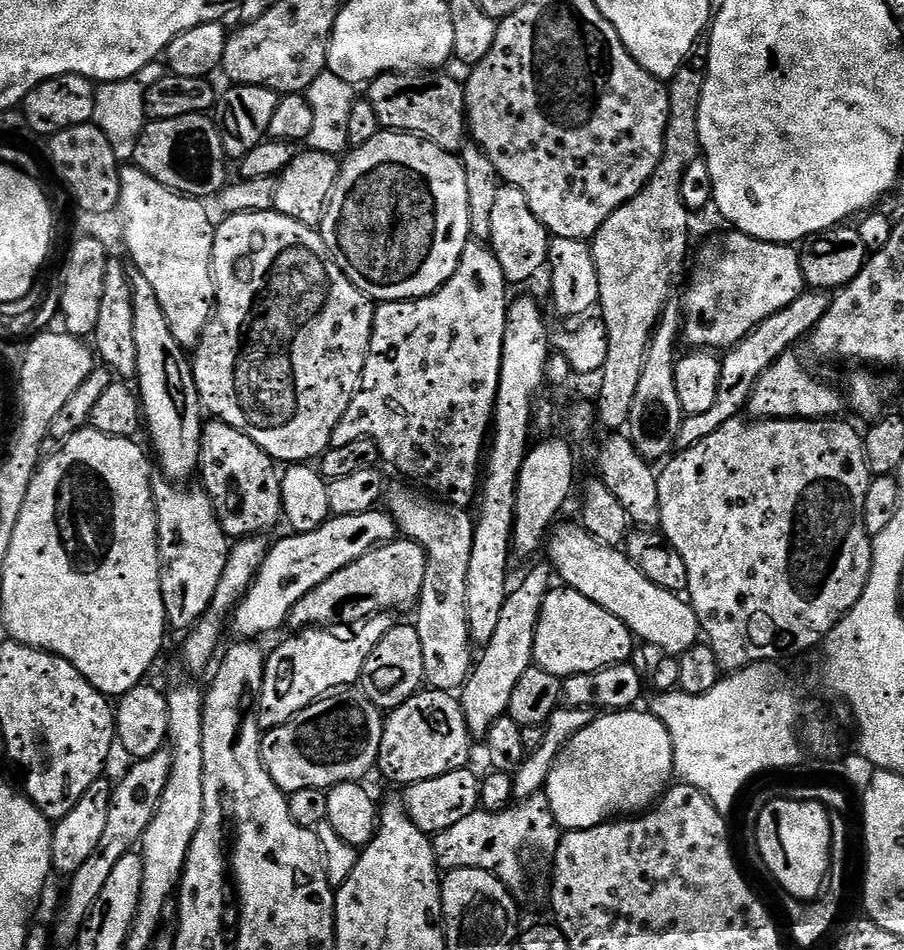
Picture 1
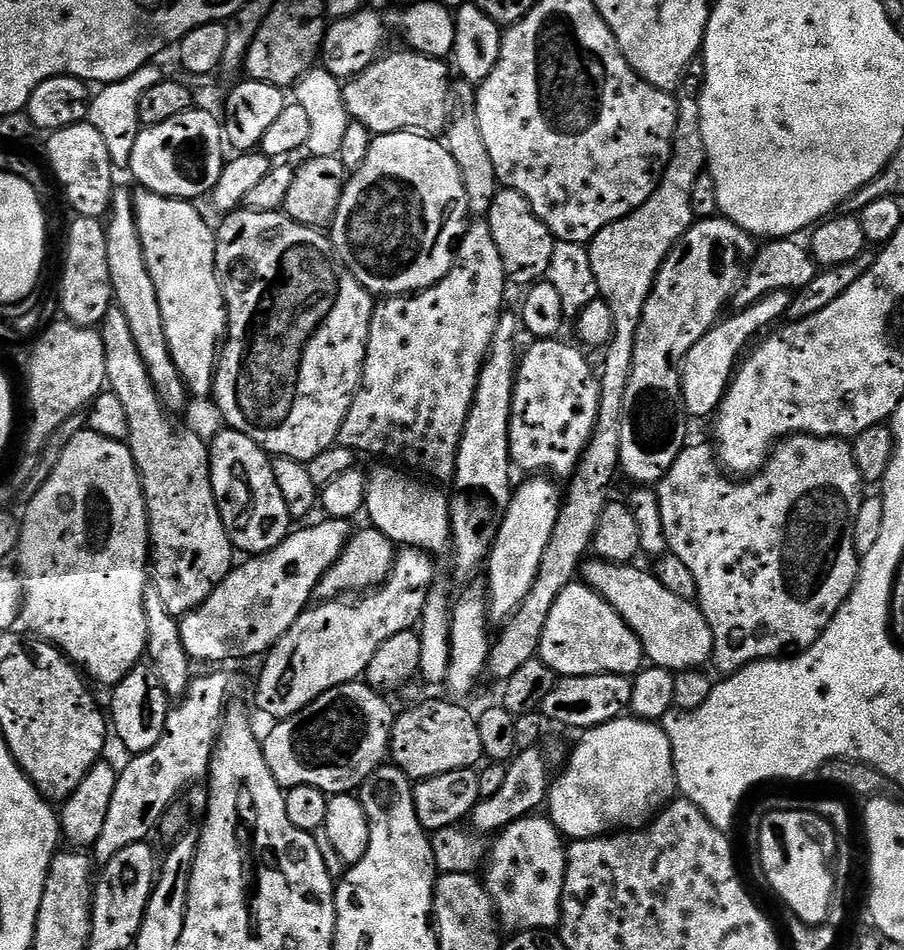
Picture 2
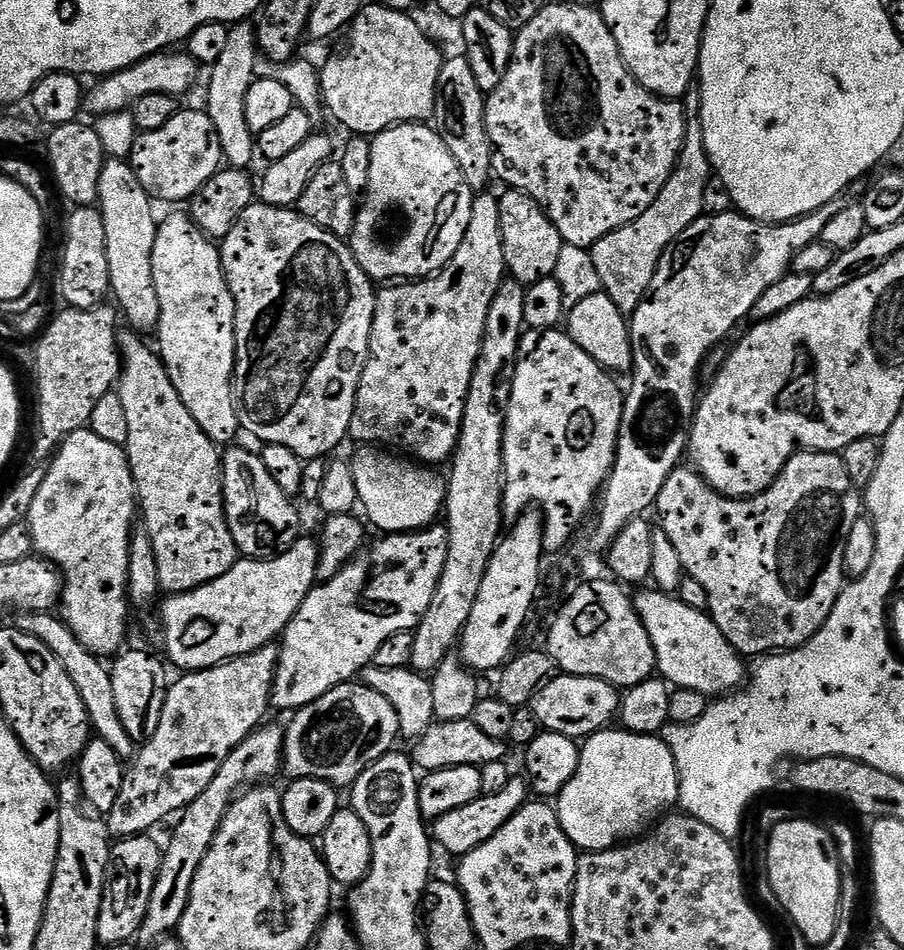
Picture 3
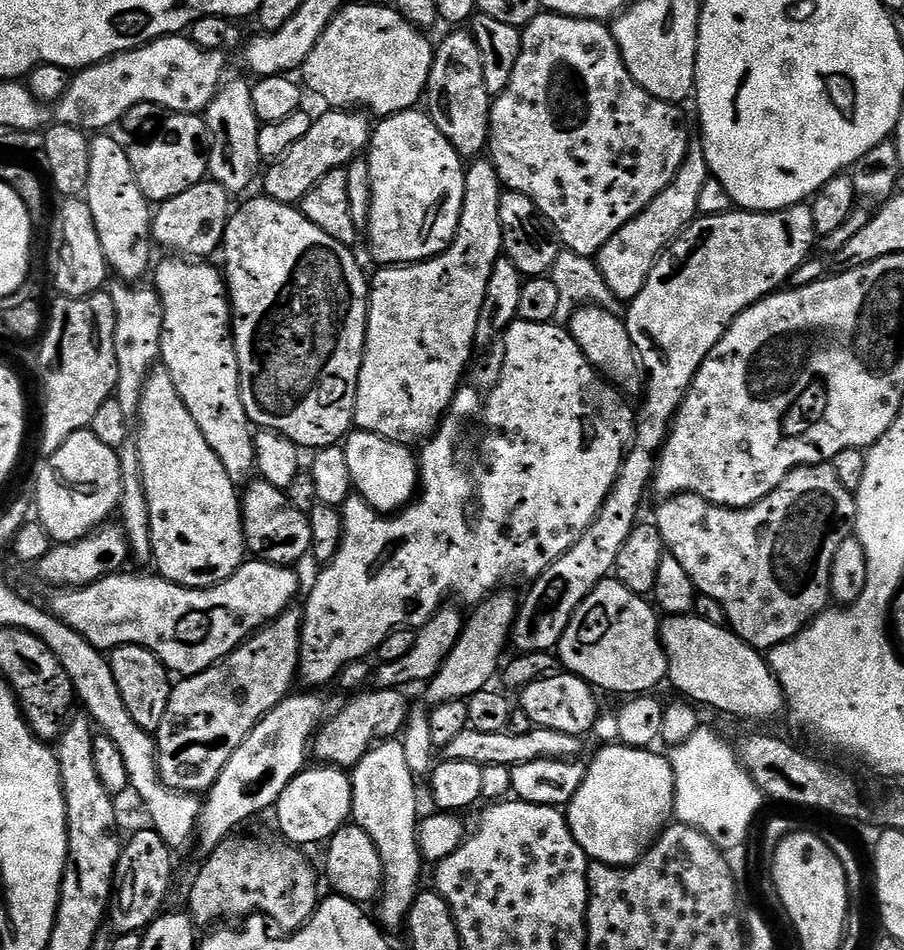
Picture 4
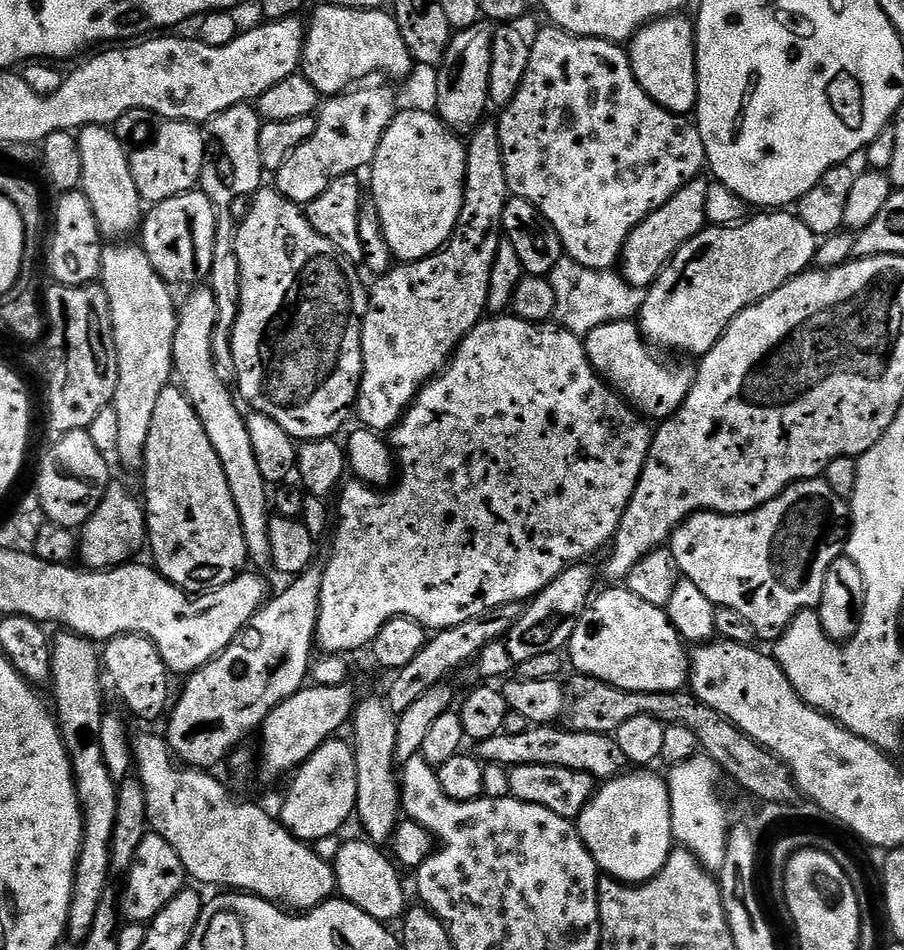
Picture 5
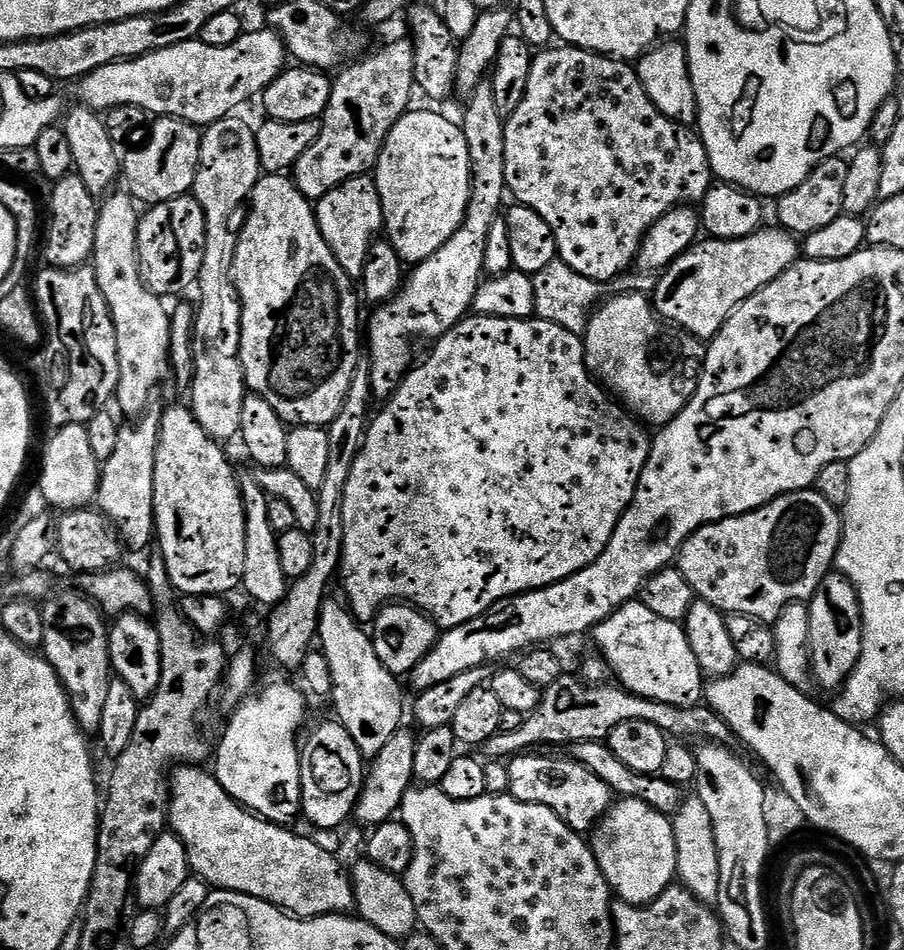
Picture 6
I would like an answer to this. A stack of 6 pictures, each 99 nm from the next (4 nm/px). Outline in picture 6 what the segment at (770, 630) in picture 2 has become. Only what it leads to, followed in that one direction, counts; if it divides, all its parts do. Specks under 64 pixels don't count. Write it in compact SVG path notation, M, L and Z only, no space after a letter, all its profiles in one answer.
M803 488L801 492L787 492L753 512L702 526L680 547L678 567L699 599L710 602L725 614L737 612L775 625L786 606L812 599L822 578L833 571L836 551L840 549L843 536L844 517L841 509L826 502L820 492Z

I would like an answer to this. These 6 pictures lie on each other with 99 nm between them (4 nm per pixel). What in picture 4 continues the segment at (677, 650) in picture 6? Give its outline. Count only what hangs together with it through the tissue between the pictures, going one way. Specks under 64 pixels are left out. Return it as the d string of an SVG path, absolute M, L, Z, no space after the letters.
M615 578L606 579L584 599L582 606L578 606L578 610L574 610L574 618L570 618L570 626L566 626L566 634L562 634L562 638L560 639L558 659L567 671L573 672L575 676L581 676L587 684L591 684L592 687L597 690L603 690L603 688L605 688L608 692L628 692L624 694L651 693L653 690L656 690L656 687L658 687L660 683L665 683L668 675L668 659L664 653L664 644L660 641L661 623L662 620L658 615L657 609L653 607L645 597L626 590L626 586L622 586L619 580Z

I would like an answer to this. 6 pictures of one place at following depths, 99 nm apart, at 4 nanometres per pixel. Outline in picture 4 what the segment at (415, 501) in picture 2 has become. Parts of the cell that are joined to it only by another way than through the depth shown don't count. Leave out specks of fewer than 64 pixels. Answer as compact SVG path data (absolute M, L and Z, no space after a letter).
M353 430L342 447L350 466L353 489L369 506L377 512L395 514L413 503L420 486L420 465L409 445L390 442L378 434Z

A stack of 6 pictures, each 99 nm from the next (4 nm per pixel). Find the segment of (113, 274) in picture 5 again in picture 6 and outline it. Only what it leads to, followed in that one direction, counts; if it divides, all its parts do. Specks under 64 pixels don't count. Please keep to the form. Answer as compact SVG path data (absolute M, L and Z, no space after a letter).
M127 191L115 192L105 195L99 205L98 234L90 264L96 269L98 290L102 290L102 298L106 298L108 303L118 342L118 386L116 387L114 404L115 407L120 407L128 415L128 418L139 418L148 411L153 403L152 395L155 394L156 387L163 382L164 375L167 377L170 372L172 317L169 305L164 305L167 303L150 291L140 273L138 226L142 215L141 209L138 207L137 201L133 200Z

